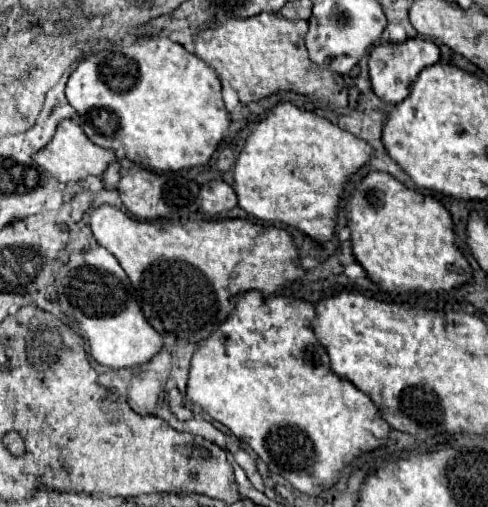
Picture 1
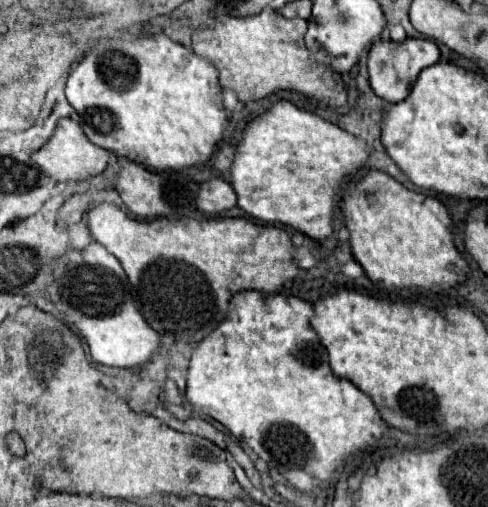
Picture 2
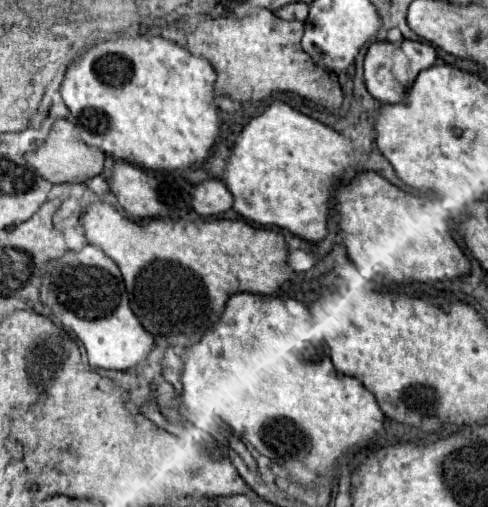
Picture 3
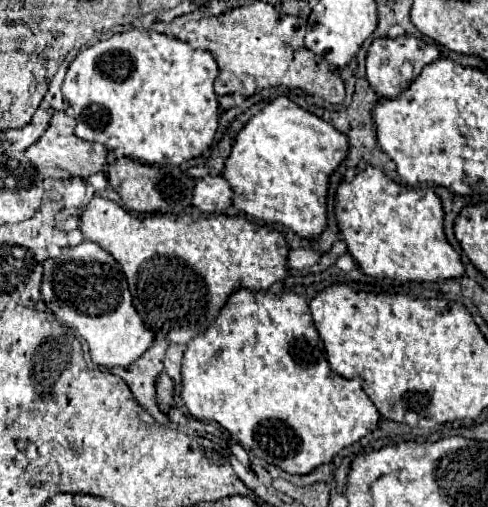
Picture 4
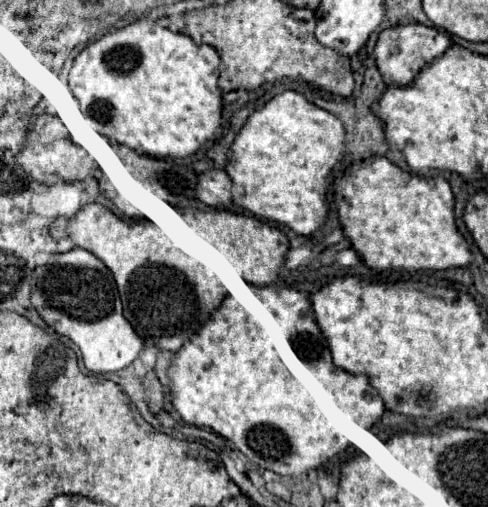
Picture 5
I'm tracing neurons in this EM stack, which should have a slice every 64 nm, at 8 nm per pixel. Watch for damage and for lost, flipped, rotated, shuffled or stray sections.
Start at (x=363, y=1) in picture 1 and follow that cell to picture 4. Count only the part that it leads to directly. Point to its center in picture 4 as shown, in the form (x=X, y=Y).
(x=342, y=19)

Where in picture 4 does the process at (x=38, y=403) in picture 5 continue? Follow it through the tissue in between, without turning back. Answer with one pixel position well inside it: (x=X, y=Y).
(x=84, y=433)

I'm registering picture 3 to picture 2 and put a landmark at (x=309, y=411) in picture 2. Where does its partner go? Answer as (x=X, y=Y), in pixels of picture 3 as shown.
(x=312, y=408)

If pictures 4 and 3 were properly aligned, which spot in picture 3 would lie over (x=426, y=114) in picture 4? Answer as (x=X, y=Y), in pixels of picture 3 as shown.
(x=423, y=117)

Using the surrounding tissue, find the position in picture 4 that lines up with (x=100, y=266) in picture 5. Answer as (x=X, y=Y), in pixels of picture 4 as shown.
(x=108, y=259)

